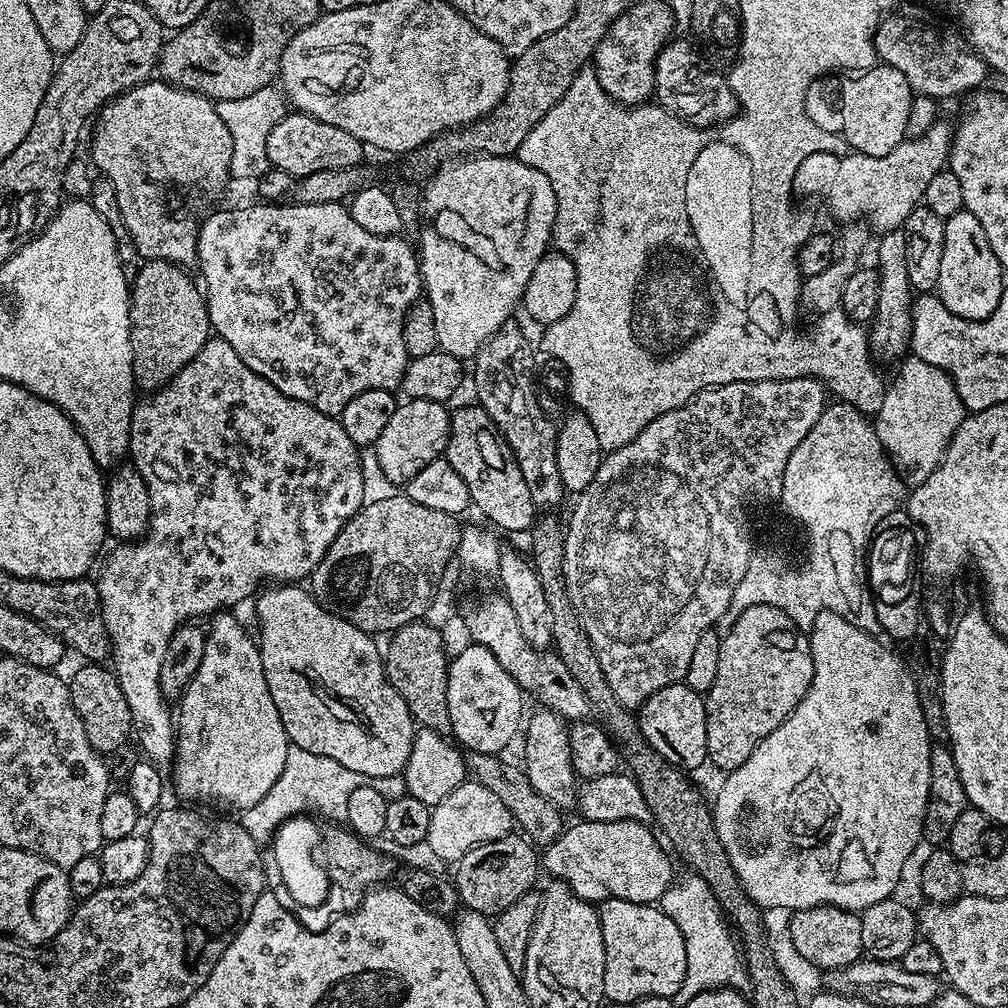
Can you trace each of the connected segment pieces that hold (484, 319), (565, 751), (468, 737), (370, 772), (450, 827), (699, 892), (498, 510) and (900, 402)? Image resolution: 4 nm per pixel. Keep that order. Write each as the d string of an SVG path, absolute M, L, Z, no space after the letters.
M470 156L461 158L455 162L449 163L447 166L441 167L439 171L431 177L432 184L423 185L422 188L422 212L425 217L436 216L432 220L432 228L444 240L449 240L452 244L457 244L460 248L465 248L472 256L477 256L486 267L492 271L492 284L479 284L478 281L472 280L468 284L465 292L451 292L446 285L440 284L440 264L435 260L436 248L432 244L428 244L424 248L423 259L420 260L420 275L422 277L422 288L426 293L426 303L434 310L434 330L438 334L438 342L440 343L439 351L456 356L465 352L468 358L475 357L476 351L484 345L492 335L496 333L500 327L508 321L513 315L512 311L517 311L518 305L524 299L524 291L526 290L526 282L530 282L530 274L534 274L534 266L538 266L538 262L549 251L550 241L552 238L552 223L556 217L556 199L554 198L554 190L550 186L550 178L546 178L546 174L542 174L542 170L534 170L530 166L526 166L516 156Z
M547 710L539 711L540 712L534 713L532 717L530 717L531 715L527 717L526 727L522 732L522 740L524 736L524 761L522 761L522 767L528 777L530 786L534 786L534 790L538 790L538 794L546 797L553 806L560 809L568 808L572 804L573 807L578 800L578 792L576 789L578 777L572 769L572 751L568 745L569 725L554 712Z
M475 642L469 645L469 648L462 649L457 656L453 655L448 665L448 713L452 723L451 735L465 749L468 747L469 753L500 754L515 736L517 739L521 731L522 717L525 715L524 704L520 701L522 689L516 685L514 678L510 678L510 674L498 662L498 658L490 654L490 650Z
M304 586L265 587L255 597L254 603L256 620L260 623L258 647L262 670L266 674L270 698L274 698L280 717L286 718L286 692L290 690L290 694L294 694L286 680L294 682L294 670L298 670L301 681L313 688L314 698L322 698L321 704L340 706L356 704L358 700L366 710L364 718L368 722L378 722L376 732L380 744L384 746L376 746L374 760L352 762L356 758L350 758L350 754L334 754L331 762L339 762L341 766L346 766L346 770L354 770L361 778L372 782L401 775L410 758L412 740L418 728L406 702L384 673L382 652L376 649L372 641L375 639L369 633L358 630L358 626L328 611Z
M465 782L453 790L440 804L432 808L428 843L445 862L459 862L474 846L494 842L513 831L510 810L502 806L498 794L475 782Z
M687 875L669 884L658 901L660 911L672 919L678 930L682 930L682 938L686 942L686 978L675 995L675 999L684 1006L698 994L714 992L717 988L740 986L736 984L743 985L746 980L741 953L710 886L706 886L704 879L698 875Z
M473 406L451 413L446 458L450 466L458 470L462 482L466 482L472 504L488 515L490 523L497 524L504 532L527 533L531 529L537 519L538 509L530 498L526 478L522 478L522 470L518 470L518 462L510 446L484 408Z
M915 358L900 368L900 373L887 385L880 404L880 413L874 416L874 427L880 444L888 453L893 465L899 469L905 485L915 486L926 482L940 465L952 435L964 421L966 409L960 401L951 376L941 368L930 366Z

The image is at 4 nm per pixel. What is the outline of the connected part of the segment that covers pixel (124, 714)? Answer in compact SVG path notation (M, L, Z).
M88 662L83 666L85 668L78 669L72 680L67 681L68 693L78 718L82 718L90 746L94 746L98 753L109 754L115 748L122 747L127 736L133 735L130 706L126 702L126 694L122 694L122 686L116 680L115 671L109 670L100 662Z

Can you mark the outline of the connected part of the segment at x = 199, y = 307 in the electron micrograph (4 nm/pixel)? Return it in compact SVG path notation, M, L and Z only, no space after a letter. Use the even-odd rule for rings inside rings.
M144 260L137 277L130 281L130 346L132 347L132 373L141 389L155 390L173 380L198 354L210 338L212 324L208 321L208 301L201 285L187 276L185 269L168 260Z

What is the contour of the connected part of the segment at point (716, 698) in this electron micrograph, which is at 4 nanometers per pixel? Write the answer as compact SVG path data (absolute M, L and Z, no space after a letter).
M754 605L750 606L744 612L739 613L735 617L736 621L732 624L732 629L727 633L723 633L720 642L720 653L718 654L718 675L714 677L714 686L710 686L710 690L704 696L704 705L706 706L706 746L708 747L708 760L716 768L721 768L721 773L727 774L733 772L738 766L742 766L742 762L746 762L746 758L750 758L750 754L754 754L754 750L758 746L758 742L762 742L770 734L774 734L774 730L778 730L778 726L782 726L782 722L791 712L798 706L798 702L802 702L802 698L810 690L812 679L814 678L814 662L812 661L812 647L808 645L808 636L800 630L794 621L790 619L780 609L774 606Z

